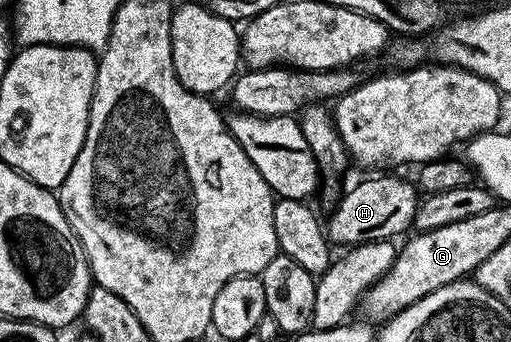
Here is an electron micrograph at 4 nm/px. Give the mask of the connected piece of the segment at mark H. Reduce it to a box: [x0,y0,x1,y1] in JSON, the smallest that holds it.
[325,178,420,248]

